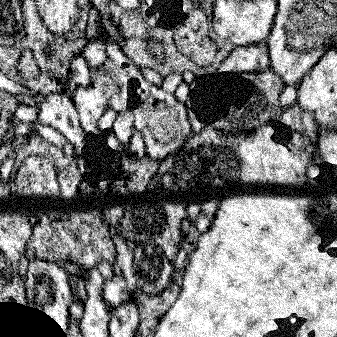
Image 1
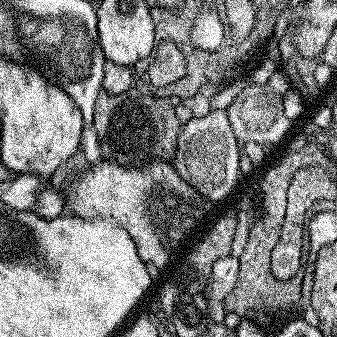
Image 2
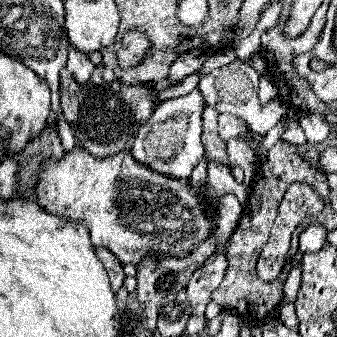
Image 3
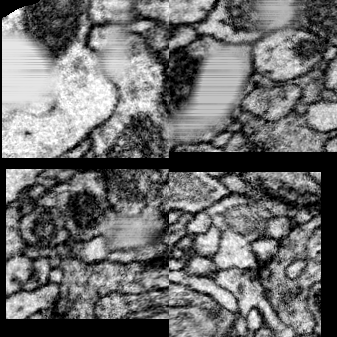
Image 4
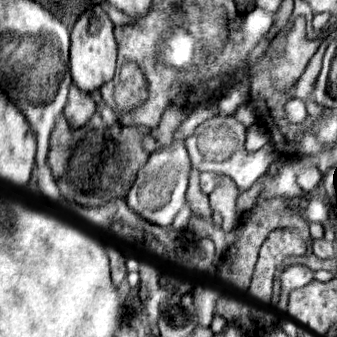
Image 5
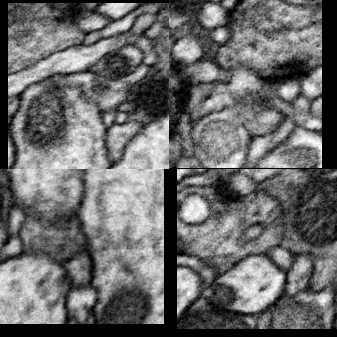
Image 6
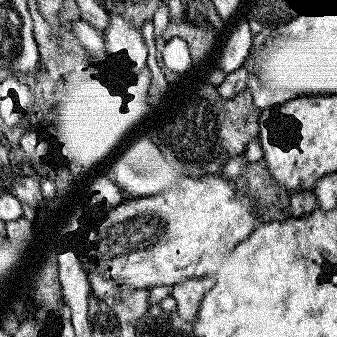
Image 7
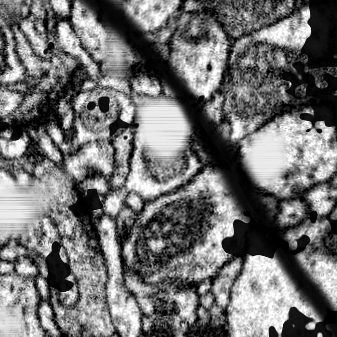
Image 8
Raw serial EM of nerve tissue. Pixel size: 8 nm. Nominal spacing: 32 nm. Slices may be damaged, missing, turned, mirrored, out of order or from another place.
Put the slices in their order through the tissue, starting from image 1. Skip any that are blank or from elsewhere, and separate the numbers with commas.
1, 4, 2, 5, 3, 8, 6, 7

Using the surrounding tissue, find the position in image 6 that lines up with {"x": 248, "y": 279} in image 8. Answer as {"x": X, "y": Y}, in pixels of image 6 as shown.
{"x": 131, "y": 159}

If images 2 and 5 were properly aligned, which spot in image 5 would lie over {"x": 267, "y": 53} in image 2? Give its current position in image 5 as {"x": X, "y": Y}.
{"x": 235, "y": 83}

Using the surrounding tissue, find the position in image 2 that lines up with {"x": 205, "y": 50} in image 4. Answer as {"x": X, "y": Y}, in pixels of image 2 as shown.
{"x": 104, "y": 112}

